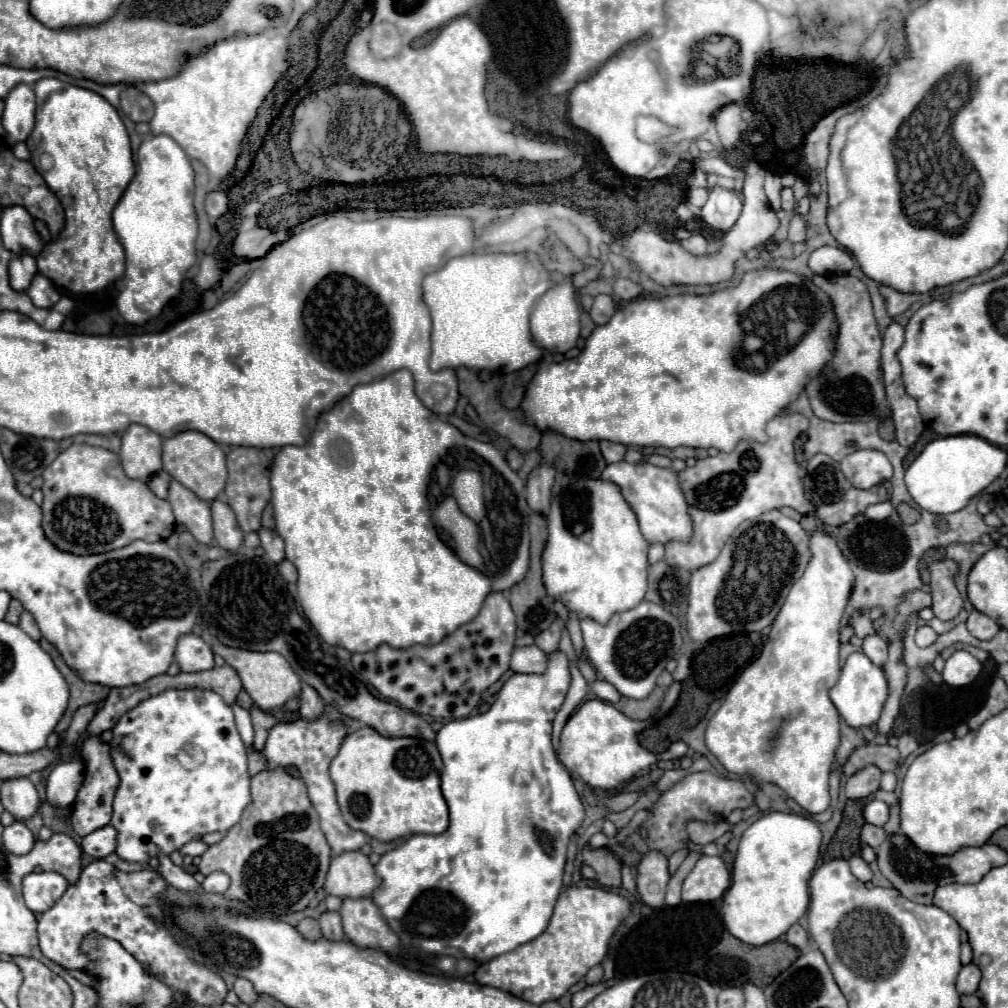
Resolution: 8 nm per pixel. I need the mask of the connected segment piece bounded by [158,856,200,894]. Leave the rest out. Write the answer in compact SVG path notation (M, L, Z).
M162 856L162 858L158 858L158 860L160 860L160 874L164 876L164 880L166 880L168 884L172 884L174 888L178 888L178 890L182 890L182 892L186 892L186 894L196 894L196 892L200 892L200 884L194 880L194 876L186 874L182 868L174 866L168 856Z

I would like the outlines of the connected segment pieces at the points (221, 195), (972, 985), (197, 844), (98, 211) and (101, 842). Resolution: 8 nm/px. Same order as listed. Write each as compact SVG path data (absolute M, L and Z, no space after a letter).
M210 192L204 200L204 210L210 218L220 218L228 210L226 192Z
M974 964L962 966L962 970L958 974L956 990L960 994L974 994L978 990L978 984L980 984L980 970Z
M192 840L192 842L188 842L188 844L184 844L184 848L180 848L178 852L182 854L182 856L202 856L204 852L206 852L206 844L202 842L202 840Z
M42 78L34 84L34 92L38 100L36 126L26 140L26 146L30 150L36 170L44 176L46 184L52 188L58 200L62 200L66 212L64 230L54 242L46 244L36 258L38 272L52 280L58 290L66 294L92 294L104 290L124 276L124 248L112 232L112 208L116 206L116 200L120 200L120 196L124 194L128 180L132 180L132 172L136 172L128 132L116 108L92 90L66 84L58 78Z
M104 826L82 838L82 850L94 858L104 858L116 850L116 830Z

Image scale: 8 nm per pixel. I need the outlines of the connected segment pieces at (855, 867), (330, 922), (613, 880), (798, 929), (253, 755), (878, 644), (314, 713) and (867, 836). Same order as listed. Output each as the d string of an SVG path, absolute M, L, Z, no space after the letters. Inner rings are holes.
M856 854L856 856L850 858L850 870L852 870L852 874L854 874L858 880L862 880L862 882L870 882L870 878L872 878L872 870L870 870L870 866L860 858L860 854Z
M324 912L318 922L320 922L320 928L322 928L322 936L326 940L346 940L338 912Z
M586 846L582 856L584 856L584 864L596 870L596 880L602 886L620 886L620 864L608 854L606 848L590 850Z
M794 924L794 926L786 932L786 942L792 944L794 948L798 948L798 950L804 950L806 944L808 944L808 932L806 932L800 924Z
M252 750L252 752L248 754L248 772L250 772L250 776L256 776L256 774L258 774L258 772L262 772L264 768L266 768L264 754L262 754L262 752Z
M872 634L872 636L866 636L864 638L864 644L862 644L862 650L864 654L876 664L876 666L884 666L886 660L888 660L888 642L882 640L878 634Z
M304 686L300 698L302 698L302 706L300 706L300 718L302 720L316 720L316 718L320 718L324 714L326 704L324 704L324 700L320 698L320 694L314 688Z
M864 824L862 834L860 834L860 840L866 842L870 848L876 850L876 848L880 848L880 844L884 842L884 836L886 836L884 828L880 828L880 826L872 826L872 824Z

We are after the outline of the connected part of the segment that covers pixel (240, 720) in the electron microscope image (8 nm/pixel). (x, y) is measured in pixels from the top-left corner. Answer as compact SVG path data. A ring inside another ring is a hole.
M234 704L232 710L234 710L234 716L236 716L238 732L240 732L242 740L244 740L244 744L250 748L252 746L252 738L254 738L254 732L252 732L252 716L250 716L248 710L240 708L238 704Z

